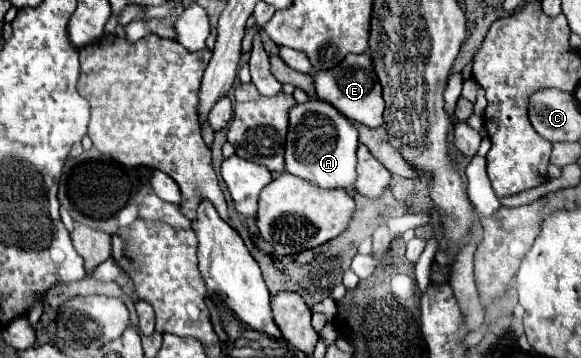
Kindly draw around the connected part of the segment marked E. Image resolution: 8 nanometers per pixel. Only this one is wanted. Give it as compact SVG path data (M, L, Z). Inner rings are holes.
M349 54L345 56L343 62L339 62L337 66L329 68L329 70L321 70L313 74L313 82L315 82L315 92L317 98L333 104L343 116L347 116L353 122L359 122L367 128L379 128L383 124L383 98L381 98L381 86L371 58L367 54Z

